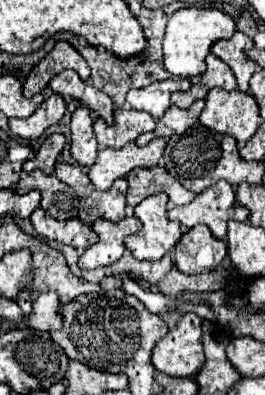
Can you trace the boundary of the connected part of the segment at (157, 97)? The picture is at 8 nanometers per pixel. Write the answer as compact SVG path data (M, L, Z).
M166 80L166 82L154 82L140 90L130 90L126 96L126 102L134 110L144 110L152 114L154 118L160 118L170 108L170 96L172 92L180 90L178 80Z

